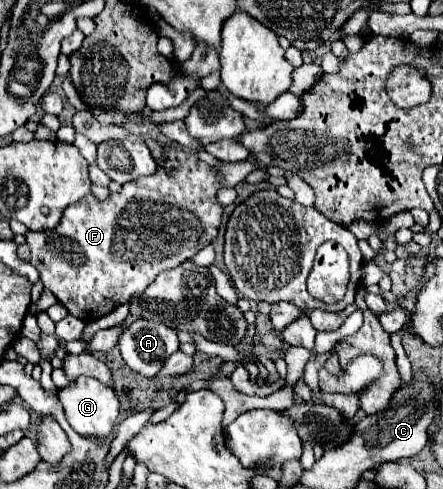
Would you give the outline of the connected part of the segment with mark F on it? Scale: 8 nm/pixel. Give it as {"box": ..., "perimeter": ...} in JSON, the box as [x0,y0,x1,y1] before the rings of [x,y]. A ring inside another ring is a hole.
{"box":[24,146,222,322],"perimeter":[[[166,146],[166,158],[166,162],[158,164],[154,176],[124,184],[118,194],[112,194],[104,202],[88,194],[78,206],[68,206],[64,210],[56,228],[42,232],[30,230],[24,234],[32,250],[30,264],[40,272],[44,288],[50,290],[72,316],[92,322],[112,312],[116,306],[128,302],[132,294],[144,292],[160,272],[180,266],[216,238],[222,220],[222,206],[216,200],[220,188],[216,174],[206,162],[200,162],[194,154],[180,148]]]}

